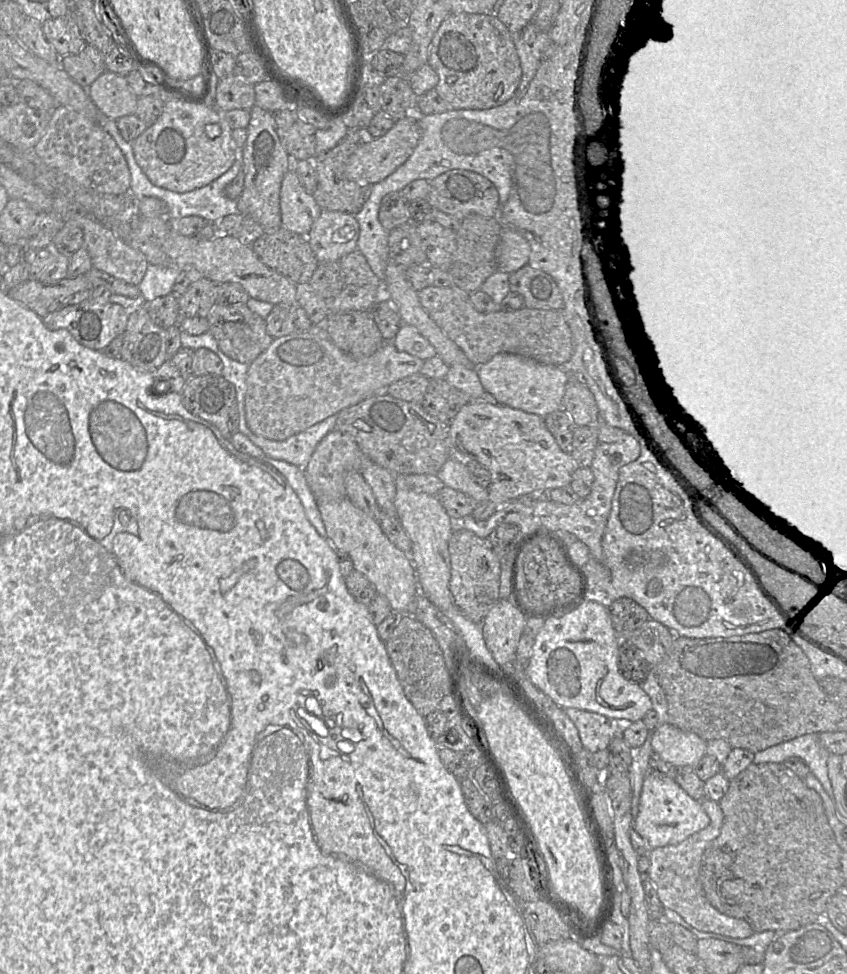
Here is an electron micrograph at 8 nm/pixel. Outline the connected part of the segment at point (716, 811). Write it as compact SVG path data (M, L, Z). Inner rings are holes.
M705 798L701 803L710 818L710 824L679 844L658 847L648 851L649 880L655 886L663 907L675 911L695 929L733 938L747 938L754 933L751 926L743 919L730 917L719 912L708 901L702 888L700 882L702 855L709 844L719 836L724 814L719 802Z

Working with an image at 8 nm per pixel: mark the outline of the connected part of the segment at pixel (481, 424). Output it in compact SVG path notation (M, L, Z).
M472 401L458 412L447 429L452 443L452 457L462 459L466 464L467 461L476 461L491 475L487 498L471 514L477 521L488 519L499 507L522 496L546 494L552 489L570 485L577 468L571 454L562 451L548 431L544 417L505 405Z

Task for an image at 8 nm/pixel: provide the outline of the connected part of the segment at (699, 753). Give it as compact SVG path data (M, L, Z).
M665 723L651 732L653 751L675 767L694 767L706 755L707 741L691 731Z

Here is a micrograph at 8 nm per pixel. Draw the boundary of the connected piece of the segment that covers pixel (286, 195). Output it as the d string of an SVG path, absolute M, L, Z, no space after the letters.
M292 168L285 174L280 190L283 228L307 236L322 211L312 194L303 187Z

